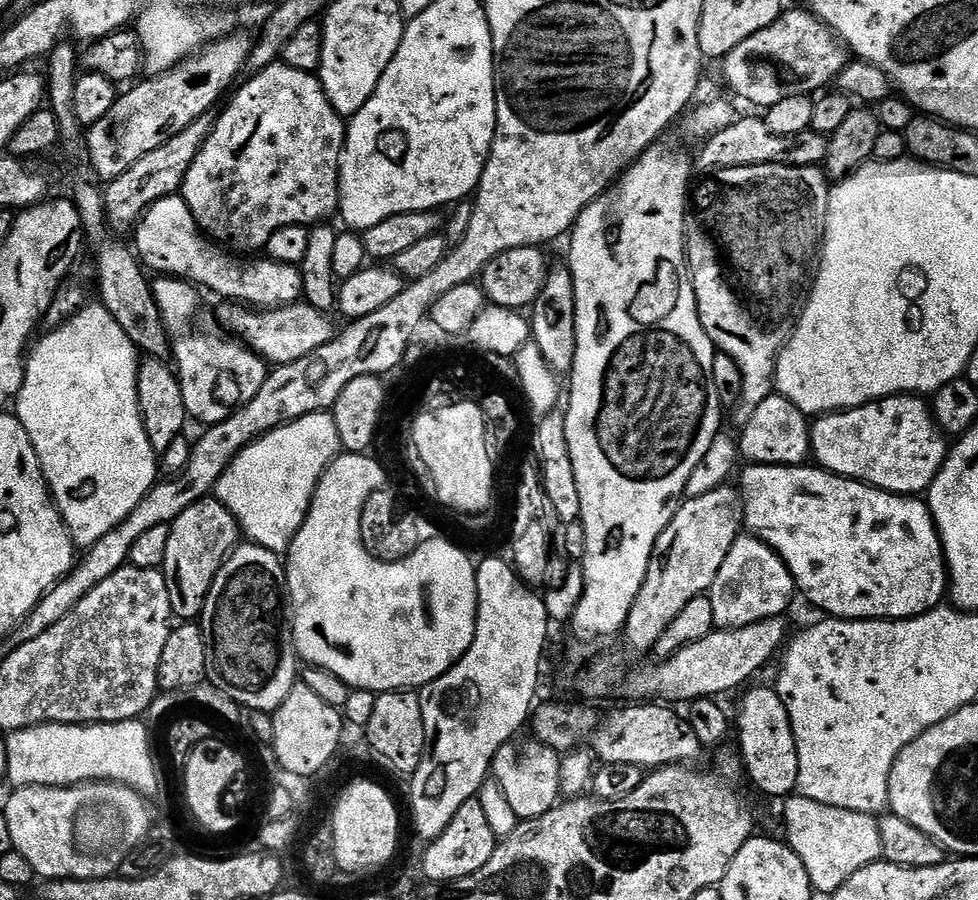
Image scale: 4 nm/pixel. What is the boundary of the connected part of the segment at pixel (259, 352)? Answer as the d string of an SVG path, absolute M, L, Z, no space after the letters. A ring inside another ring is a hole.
M239 302L229 303L228 308L220 312L220 320L257 356L263 358L269 365L279 366L293 363L303 356L310 355L323 344L333 340L332 324L327 320L321 309L307 302L286 304L283 308L257 310Z

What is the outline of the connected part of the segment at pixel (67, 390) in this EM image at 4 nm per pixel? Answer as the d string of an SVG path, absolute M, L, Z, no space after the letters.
M89 303L79 313L70 317L59 327L53 327L40 341L35 341L36 349L31 352L26 360L24 369L24 385L14 397L15 415L20 417L26 434L30 434L30 442L40 459L40 468L44 471L44 479L48 481L48 491L60 509L60 515L64 517L64 524L69 533L88 532L89 545L96 544L103 536L110 534L120 523L126 519L143 498L157 483L156 468L158 472L158 454L150 446L150 438L146 438L144 423L140 417L140 403L138 402L138 390L136 389L136 375L140 372L141 361L136 360L138 356L137 347L132 344L130 338L123 332L122 326L118 324L111 314L99 303Z

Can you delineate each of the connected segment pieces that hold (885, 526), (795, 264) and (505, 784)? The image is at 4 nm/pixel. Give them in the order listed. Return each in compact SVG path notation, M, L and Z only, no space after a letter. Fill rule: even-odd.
M752 464L744 472L744 477L741 478L740 484L744 487L742 491L742 524L751 535L755 536L757 540L763 540L781 560L784 565L788 567L788 572L792 576L792 581L796 583L799 595L804 595L810 603L816 608L821 608L822 611L828 612L829 617L838 620L911 620L914 616L923 616L924 613L932 611L934 608L941 607L943 598L950 588L950 577L946 571L946 561L944 558L944 550L940 546L940 534L936 531L936 524L932 521L932 513L929 512L927 503L923 499L913 498L910 496L898 496L894 492L883 492L881 488L873 488L871 484L864 483L863 480L849 480L847 476L837 476L835 480L804 480L804 484L800 484L800 472L784 472L786 464ZM812 488L816 488L816 496L840 496L840 500L824 500L824 504L816 504L816 508L820 508L820 512L828 512L828 516L832 516L832 520L824 520L824 528L828 528L828 532L824 532L824 540L820 540L820 552L824 552L824 560L800 560L800 492L812 492Z
M755 163L741 168L721 168L715 173L716 184L712 188L712 212L708 212L701 222L700 228L691 229L690 236L696 241L691 241L686 252L688 261L688 271L692 282L692 289L696 295L696 305L702 326L706 334L711 338L713 344L721 352L725 352L738 366L740 373L744 375L742 382L742 394L740 403L735 405L737 425L743 426L750 422L750 414L766 397L773 395L774 381L776 378L776 358L780 354L780 349L788 343L788 339L796 330L796 325L800 322L800 315L804 312L804 307L808 305L808 298L812 294L812 285L816 279L820 257L822 255L822 245L824 243L824 227L826 226L826 214L828 213L828 193L830 191L830 180L819 167L796 167L793 164L760 164Z
M510 739L496 751L496 756L492 760L491 775L499 784L502 794L506 794L506 802L510 802L510 810L514 810L516 817L521 821L537 820L542 814L555 808L561 799L560 762L562 756L550 746L543 744L541 740L520 739Z

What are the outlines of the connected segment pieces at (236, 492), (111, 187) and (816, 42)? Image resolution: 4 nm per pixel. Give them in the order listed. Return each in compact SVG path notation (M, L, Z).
M304 416L298 417L281 424L280 427L252 441L248 447L242 448L217 481L214 489L215 499L221 500L228 507L249 541L261 544L266 550L277 554L287 553L293 538L296 537L296 531L302 526L308 508L312 505L312 496L321 476L341 452L338 426L332 416L328 424L304 424Z
M211 115L198 117L192 125L170 138L164 145L151 150L134 162L126 172L107 183L103 191L109 225L115 230L129 230L140 220L152 204L167 196L177 195L184 187L184 179L204 141L212 132Z
M784 10L766 30L758 30L758 34L746 38L746 42L734 46L731 54L723 57L722 64L729 86L742 99L767 110L782 102L782 98L824 90L819 88L826 87L831 80L833 83L849 60L849 53L836 33L816 19L811 11Z

